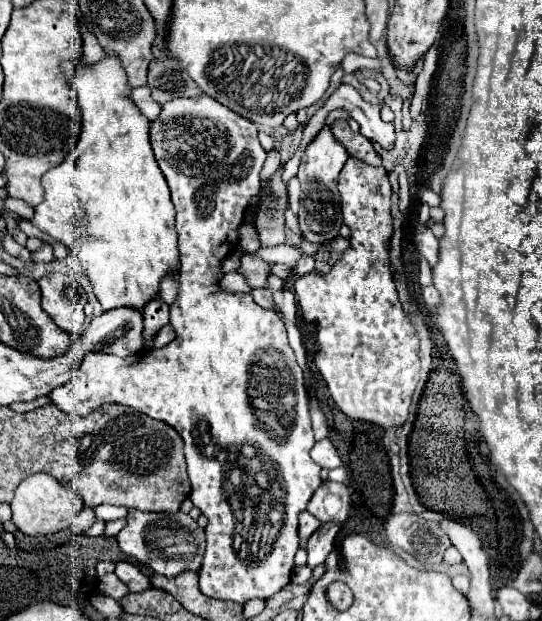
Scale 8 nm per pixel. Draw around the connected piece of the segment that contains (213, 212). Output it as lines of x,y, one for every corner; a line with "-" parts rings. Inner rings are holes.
200,95
200,97
194,97
194,99
172,99
170,103
164,103
158,119
150,121
150,143
152,143
152,151
156,155
158,167
162,169
164,179
166,179
166,183
170,187
172,203
176,207
178,249
180,249
180,261
182,261
178,297
170,305
170,325
176,327
176,339
170,345
166,345
164,349
130,355
126,359
120,359
116,355
106,355
106,353
88,353
84,357
82,365
72,373
70,381
60,385
58,389
54,389
48,397
64,413
74,415
74,417
86,417
86,415
90,415
92,411
96,411
98,407
102,407
106,403
120,403
120,405
126,405
126,407
130,407
134,411
142,411
150,419
164,421
166,425
174,427
178,431
178,435
184,441
184,457
186,457
186,465
188,465
188,477
190,477
190,483
192,483
190,501
210,519
208,525
206,525
206,541
208,541
208,545
206,545
206,555
204,555
204,563
202,563
200,579
198,579
200,591
206,597
212,597
212,599
236,601
236,603
244,605
252,597
262,597
262,599
272,597
274,593
278,593
280,589
284,589
290,583
290,577
292,577
292,571
294,571
294,555
296,555
296,551
300,547
300,541
298,541
298,515
306,509
310,497
314,495
314,491
322,483
322,479
320,479
320,469
322,467
318,463
314,463
312,457
310,457
310,449
314,445
314,433
312,433
312,425
310,425
308,399
306,399
306,391
304,391
304,385
302,385
302,369
296,363
292,347
288,345
286,327
284,327
282,319
274,311
268,311
268,309
262,309
260,305
256,305
252,295
228,293
228,291
222,291
220,285
218,285
218,281
224,275
222,269
220,269
222,261
226,259
226,255
238,243
238,227
242,225
244,211
246,211
250,199
260,193
260,179
258,179
258,175
260,175
260,169
262,169
262,165
266,161
266,151
262,149
262,145
258,141
258,131
256,131
254,123
248,123
248,119
242,119
240,115
234,115
234,111
230,111
228,107
218,103
216,99
210,99
208,95
204,95
204,97
-
274,423
290,423
288,425
288,433
282,439
274,439
-
242,447
256,447
256,453
246,453
250,449
242,449

